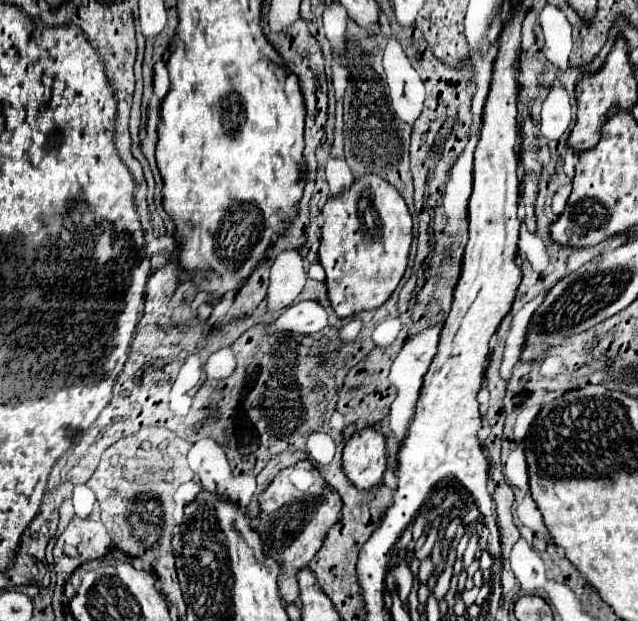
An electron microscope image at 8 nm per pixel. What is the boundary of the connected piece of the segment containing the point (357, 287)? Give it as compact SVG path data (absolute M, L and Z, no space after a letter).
M366 173L342 193L330 197L322 207L322 217L324 217L324 225L322 225L318 257L326 271L326 289L332 309L336 311L338 317L350 317L364 309L380 307L398 287L408 263L408 253L412 243L412 217L404 203L404 197L394 185L390 185L380 175Z

